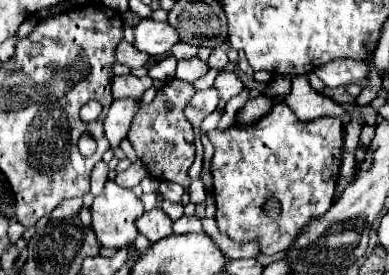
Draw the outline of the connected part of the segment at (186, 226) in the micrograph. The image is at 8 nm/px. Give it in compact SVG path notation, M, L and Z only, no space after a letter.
M182 216L173 223L175 234L199 233L203 231L202 222L195 216Z

